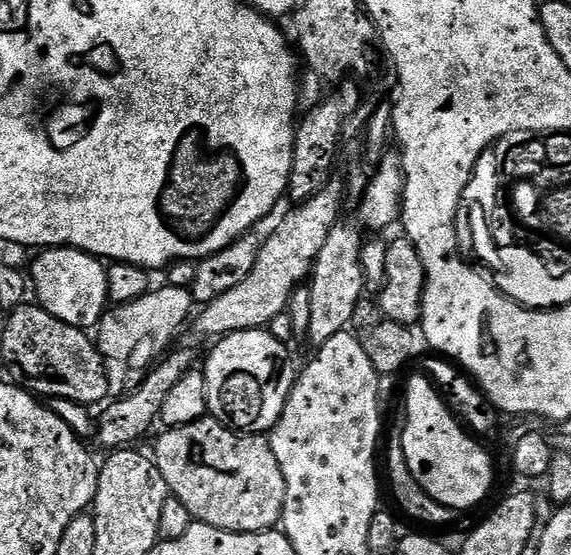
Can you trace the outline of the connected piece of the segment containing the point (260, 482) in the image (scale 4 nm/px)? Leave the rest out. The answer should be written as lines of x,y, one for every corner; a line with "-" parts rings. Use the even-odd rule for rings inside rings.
204,418
163,430
155,444
153,459
161,470
161,478
165,478
168,493
185,502
192,521
226,532
270,532
282,521
285,474
281,474
277,458
273,458
266,435
237,432
225,427
219,420

